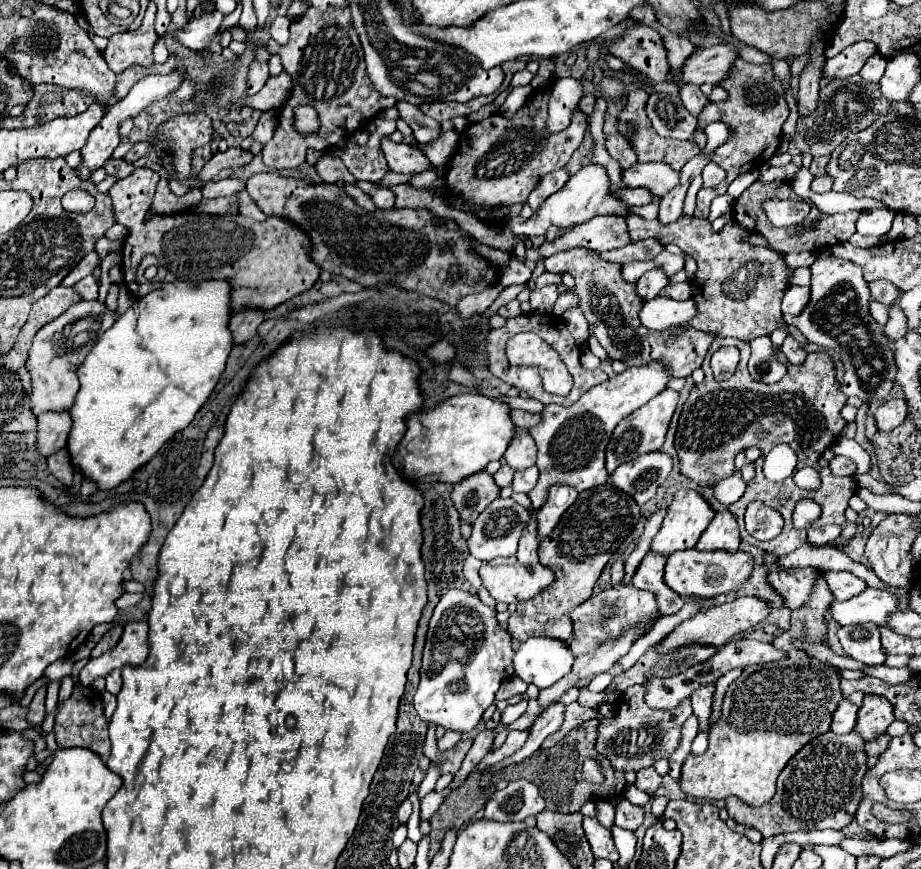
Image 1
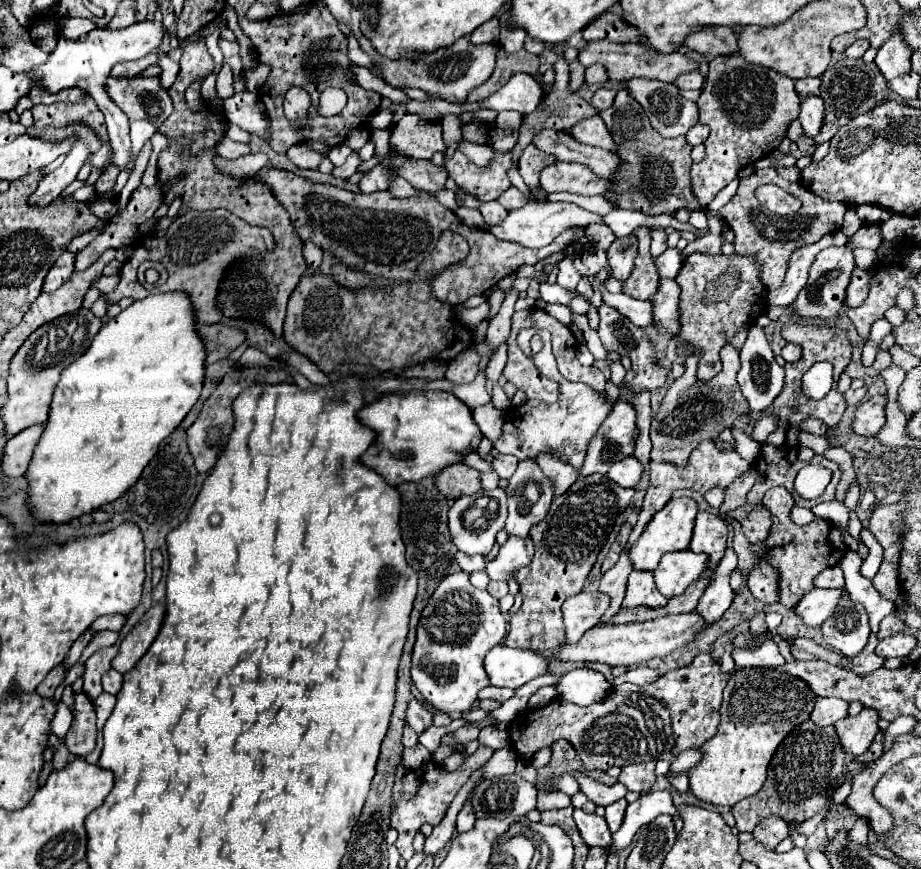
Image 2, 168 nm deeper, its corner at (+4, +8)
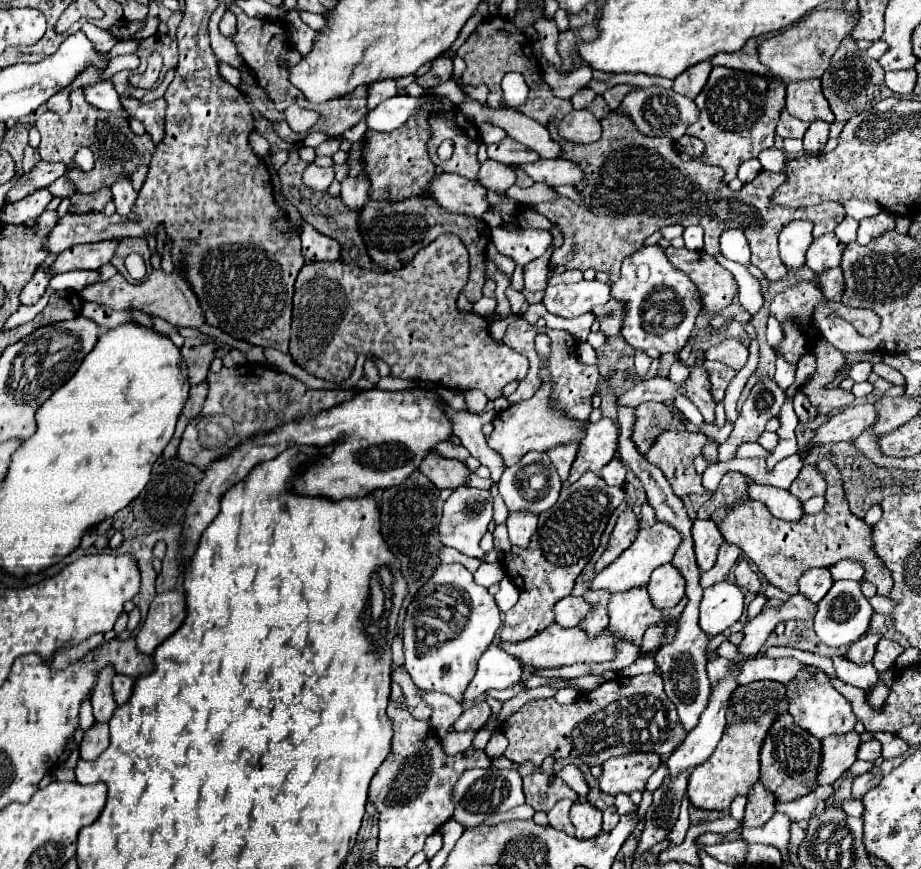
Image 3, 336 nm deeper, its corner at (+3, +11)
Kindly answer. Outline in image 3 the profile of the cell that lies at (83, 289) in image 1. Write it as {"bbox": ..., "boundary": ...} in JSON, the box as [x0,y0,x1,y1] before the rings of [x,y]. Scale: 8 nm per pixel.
{"bbox":[50,241,120,275],"boundary":[[[98,241],[94,245],[74,245],[66,249],[62,255],[58,255],[58,259],[50,265],[50,269],[54,275],[72,269],[100,269],[112,259],[118,245],[120,241]]]}

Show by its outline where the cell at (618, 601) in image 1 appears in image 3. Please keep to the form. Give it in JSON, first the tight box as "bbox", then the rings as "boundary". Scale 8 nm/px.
{"bbox":[554,595,590,627],"boundary":[[[568,595],[556,603],[554,611],[560,627],[576,627],[586,619],[586,613],[590,613],[590,603],[586,603],[582,597]]]}

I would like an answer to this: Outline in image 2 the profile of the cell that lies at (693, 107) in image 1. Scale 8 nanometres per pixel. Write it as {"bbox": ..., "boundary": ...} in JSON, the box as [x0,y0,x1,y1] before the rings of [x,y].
{"bbox":[675,70,705,90],"boundary":[[[693,70],[693,72],[683,72],[681,76],[677,76],[675,84],[681,88],[681,90],[699,90],[705,82],[705,76],[699,72],[699,70]]]}

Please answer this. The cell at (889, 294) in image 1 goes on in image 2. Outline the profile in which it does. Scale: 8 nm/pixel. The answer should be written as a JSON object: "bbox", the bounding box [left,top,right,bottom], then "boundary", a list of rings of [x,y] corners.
{"bbox":[845,268,869,308],"boundary":[[[855,268],[851,274],[847,292],[845,292],[845,304],[851,308],[861,304],[865,300],[867,292],[869,292],[869,272],[865,272],[863,268]]]}

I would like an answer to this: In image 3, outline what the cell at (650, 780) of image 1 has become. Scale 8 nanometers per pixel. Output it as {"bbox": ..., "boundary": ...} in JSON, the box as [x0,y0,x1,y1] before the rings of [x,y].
{"bbox":[598,753,660,795],"boundary":[[[632,753],[608,759],[602,765],[604,773],[598,779],[600,789],[610,795],[616,795],[618,791],[620,793],[644,791],[648,777],[658,769],[658,765],[660,757],[654,753]]]}

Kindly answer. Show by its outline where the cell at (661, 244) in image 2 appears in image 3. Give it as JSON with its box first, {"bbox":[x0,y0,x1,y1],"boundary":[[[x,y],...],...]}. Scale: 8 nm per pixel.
{"bbox":[612,245,702,355],"boundary":[[[660,245],[642,247],[634,255],[626,257],[620,279],[612,283],[612,297],[620,299],[628,309],[622,335],[634,349],[658,349],[660,353],[674,355],[688,343],[702,307],[696,285],[690,281],[690,277],[686,277],[686,273],[670,265],[664,247]]]}

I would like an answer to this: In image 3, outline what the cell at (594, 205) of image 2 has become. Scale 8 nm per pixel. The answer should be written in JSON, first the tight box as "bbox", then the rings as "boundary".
{"bbox":[508,183,560,205],"boundary":[[[534,183],[534,185],[528,187],[528,189],[522,189],[522,187],[518,187],[518,185],[512,185],[512,187],[508,189],[508,195],[514,197],[520,205],[536,205],[536,203],[556,201],[556,199],[560,197],[552,187],[548,187],[548,185],[544,185],[544,183]]]}

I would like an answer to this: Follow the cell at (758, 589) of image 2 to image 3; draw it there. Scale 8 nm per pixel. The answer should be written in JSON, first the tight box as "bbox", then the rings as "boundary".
{"bbox":[734,561,762,593],"boundary":[[[740,561],[740,563],[736,565],[734,573],[736,573],[736,583],[738,583],[738,587],[744,587],[744,589],[748,589],[748,591],[752,591],[752,593],[760,593],[760,589],[762,589],[760,575],[750,569],[748,561]]]}

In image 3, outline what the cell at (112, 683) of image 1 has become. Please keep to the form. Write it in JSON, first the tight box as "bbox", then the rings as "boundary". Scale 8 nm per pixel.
{"bbox":[112,675,134,705],"boundary":[[[114,675],[112,679],[112,693],[114,693],[114,699],[118,705],[126,703],[130,693],[132,693],[132,685],[134,685],[134,679],[132,677],[126,677],[126,675]]]}

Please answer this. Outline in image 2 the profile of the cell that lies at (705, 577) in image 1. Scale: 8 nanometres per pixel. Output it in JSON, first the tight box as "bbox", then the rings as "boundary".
{"bbox":[653,550,707,598],"boundary":[[[681,550],[681,552],[669,552],[661,558],[659,566],[653,572],[657,590],[673,598],[677,594],[683,594],[685,588],[701,576],[701,572],[707,568],[707,556],[695,554],[691,550]]]}

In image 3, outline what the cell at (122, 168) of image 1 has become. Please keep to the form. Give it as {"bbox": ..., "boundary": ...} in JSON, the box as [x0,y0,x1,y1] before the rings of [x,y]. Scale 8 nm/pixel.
{"bbox":[68,189,110,213],"boundary":[[[98,189],[98,193],[90,193],[90,195],[80,195],[80,199],[76,201],[78,205],[70,205],[68,211],[72,213],[90,213],[90,211],[102,211],[104,205],[110,201],[110,189]]]}

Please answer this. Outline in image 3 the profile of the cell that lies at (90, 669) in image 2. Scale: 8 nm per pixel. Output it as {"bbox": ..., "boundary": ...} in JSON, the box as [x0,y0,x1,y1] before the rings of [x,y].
{"bbox":[90,669,116,721],"boundary":[[[102,669],[102,673],[98,673],[98,681],[96,681],[94,693],[90,697],[96,721],[110,721],[110,717],[116,709],[116,701],[112,697],[112,689],[110,689],[112,677],[114,677],[114,669]]]}

